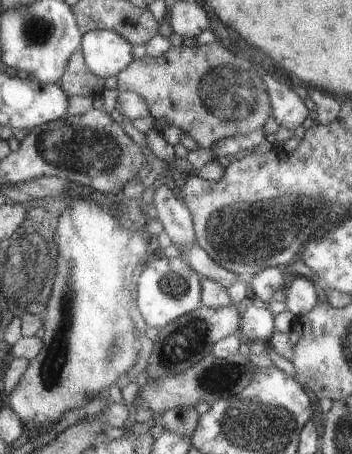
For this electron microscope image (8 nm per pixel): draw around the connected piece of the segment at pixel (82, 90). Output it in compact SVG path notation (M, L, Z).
M76 49L68 57L68 63L66 63L66 67L64 67L57 84L67 96L98 96L98 93L103 89L103 78L90 73L86 69L82 53L80 53L79 49Z

